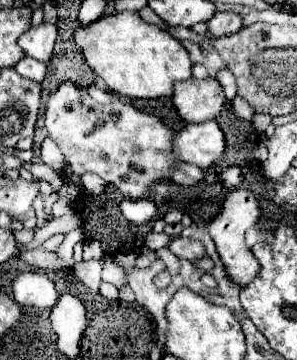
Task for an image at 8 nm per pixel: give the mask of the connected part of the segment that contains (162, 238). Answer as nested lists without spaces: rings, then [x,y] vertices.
[[[152,231],[147,234],[144,244],[149,249],[157,251],[158,249],[167,246],[169,241],[170,241],[170,236],[165,234],[164,232],[156,233]]]

